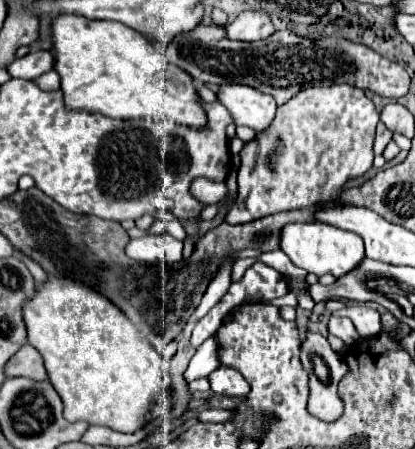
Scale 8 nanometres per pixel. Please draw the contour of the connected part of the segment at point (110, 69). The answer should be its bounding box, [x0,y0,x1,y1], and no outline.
[52,17,208,131]

